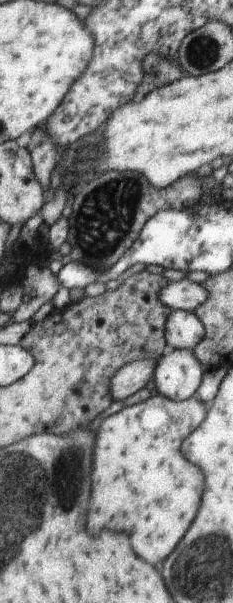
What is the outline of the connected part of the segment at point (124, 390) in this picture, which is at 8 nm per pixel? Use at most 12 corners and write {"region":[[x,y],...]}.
{"region":[[137,360],[115,372],[110,397],[125,400],[143,389],[157,360]]}

